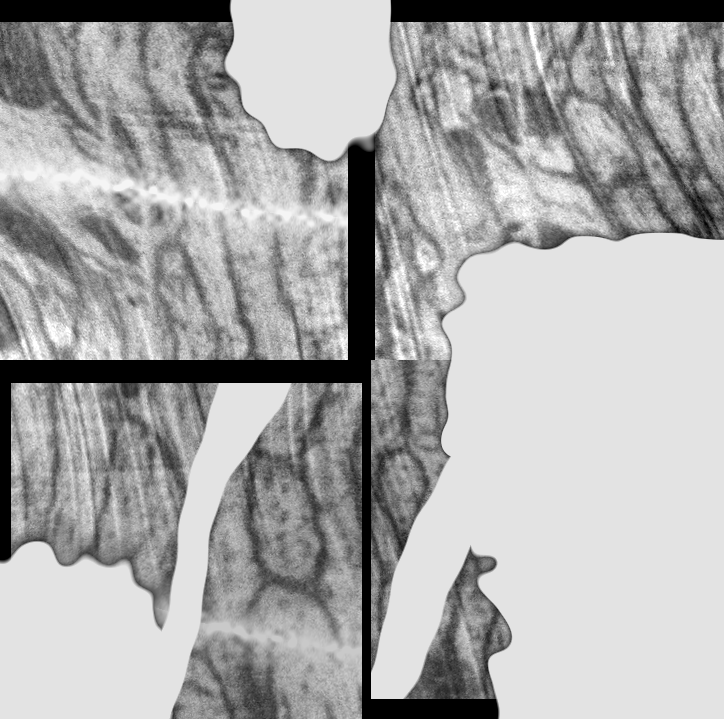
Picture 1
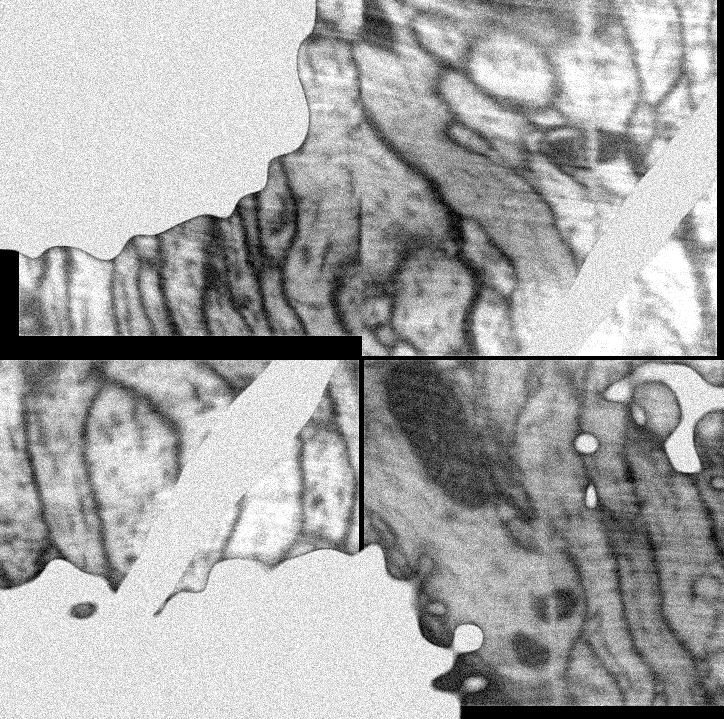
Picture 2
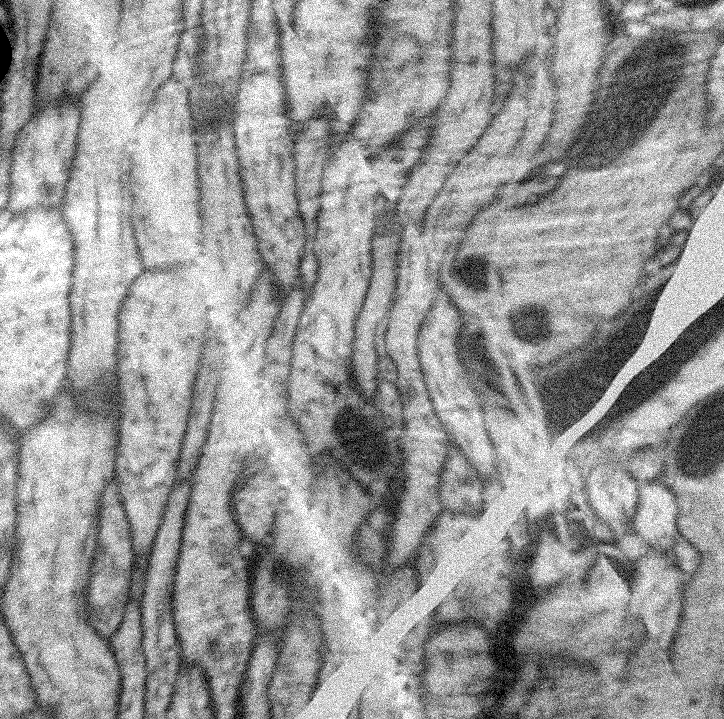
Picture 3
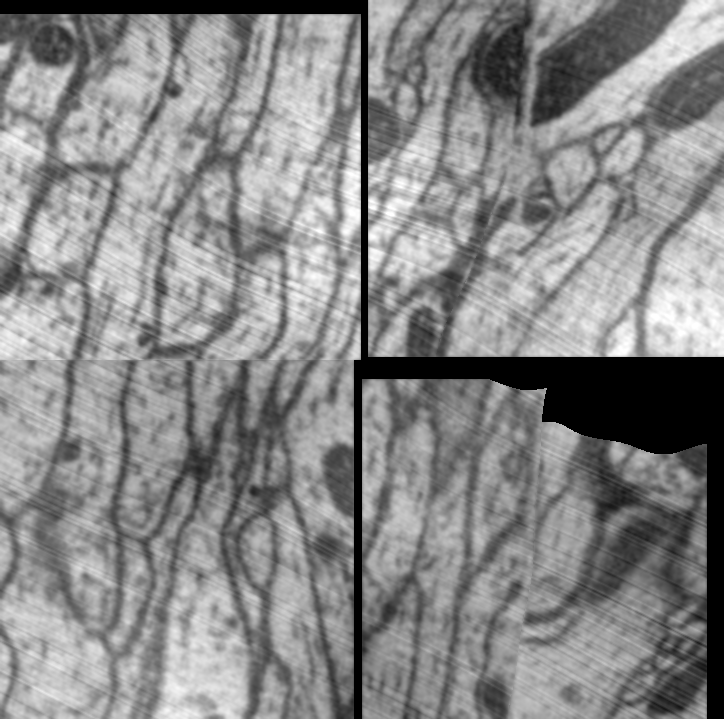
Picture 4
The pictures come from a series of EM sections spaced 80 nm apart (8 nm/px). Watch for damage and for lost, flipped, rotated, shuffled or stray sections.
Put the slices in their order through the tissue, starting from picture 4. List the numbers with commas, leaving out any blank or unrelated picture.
4, 3, 2, 1

